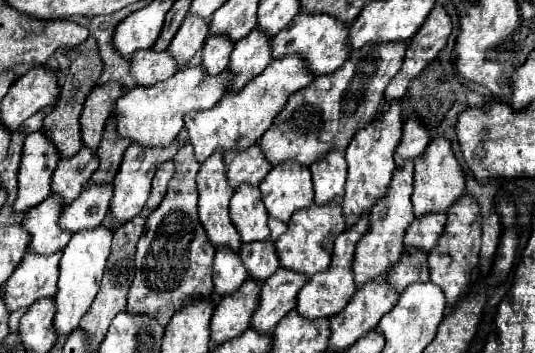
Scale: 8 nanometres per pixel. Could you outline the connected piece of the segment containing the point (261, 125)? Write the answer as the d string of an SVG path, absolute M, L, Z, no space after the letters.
M283 56L281 60L273 60L261 76L249 80L241 92L233 92L233 96L223 96L213 108L205 112L189 112L185 116L185 126L189 132L189 140L195 148L195 156L199 162L209 158L217 148L245 150L255 144L261 134L273 124L277 112L285 106L285 100L301 88L307 88L313 82L313 76L305 72L305 60L301 56Z

